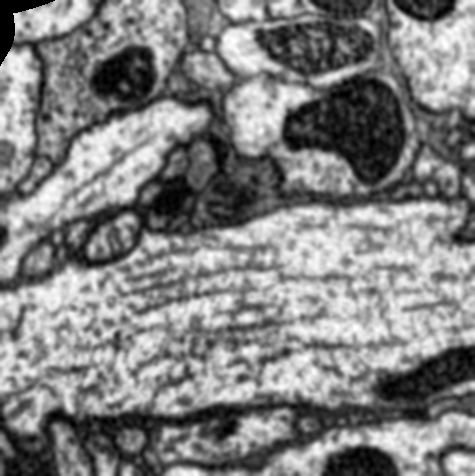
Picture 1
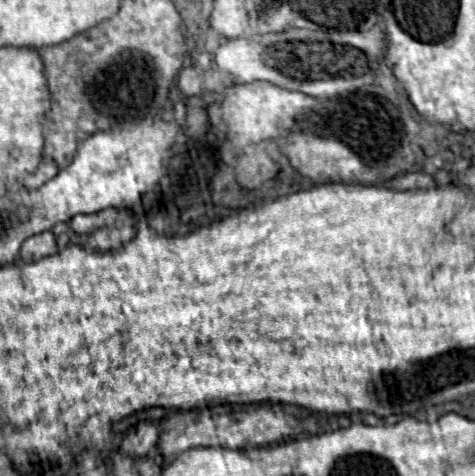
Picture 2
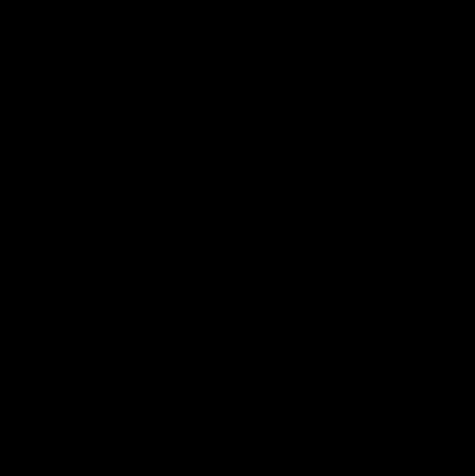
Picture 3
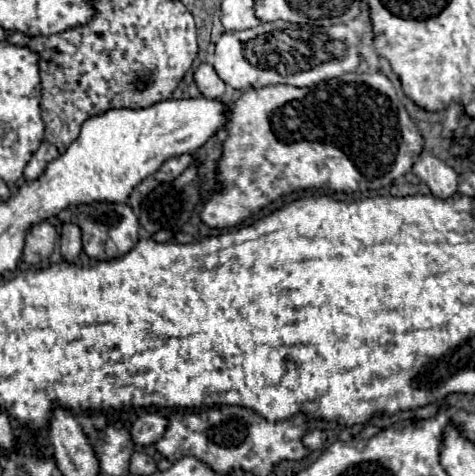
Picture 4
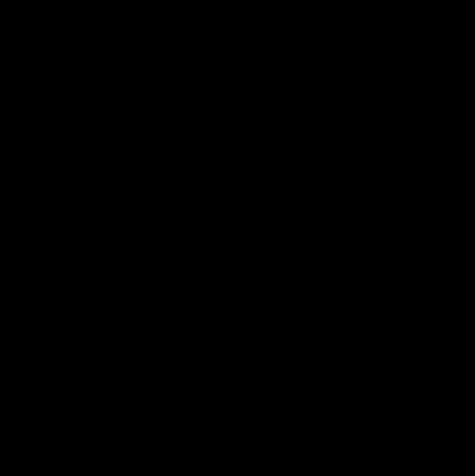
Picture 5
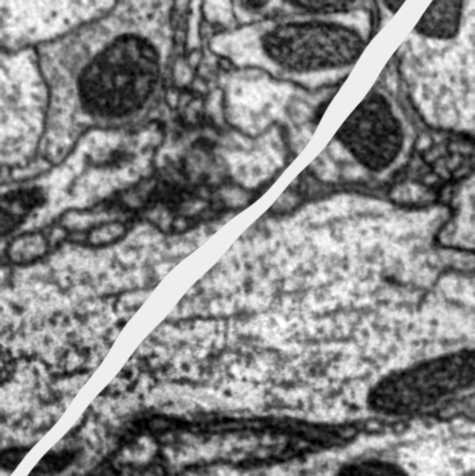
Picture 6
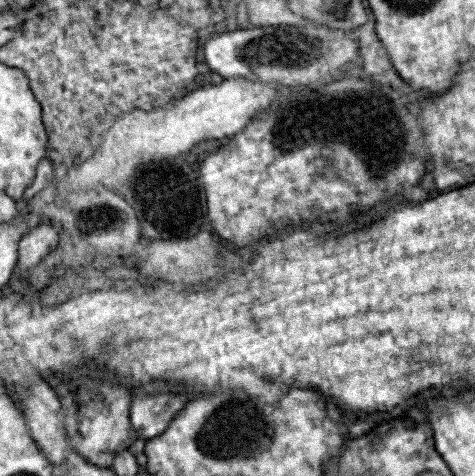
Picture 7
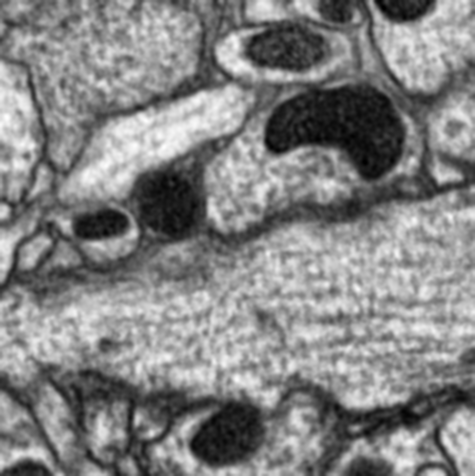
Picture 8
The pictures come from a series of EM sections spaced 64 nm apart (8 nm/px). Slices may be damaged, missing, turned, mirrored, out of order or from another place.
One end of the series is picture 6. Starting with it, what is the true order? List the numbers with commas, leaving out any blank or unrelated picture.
6, 2, 1, 4, 8, 7

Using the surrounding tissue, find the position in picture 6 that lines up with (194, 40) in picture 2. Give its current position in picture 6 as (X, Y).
(188, 26)

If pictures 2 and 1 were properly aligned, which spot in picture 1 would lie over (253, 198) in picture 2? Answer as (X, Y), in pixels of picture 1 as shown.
(256, 203)

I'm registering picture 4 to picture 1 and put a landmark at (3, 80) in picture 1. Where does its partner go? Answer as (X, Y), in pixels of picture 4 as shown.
(8, 72)

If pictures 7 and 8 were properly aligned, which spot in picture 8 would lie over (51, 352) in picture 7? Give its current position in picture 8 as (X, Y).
(51, 348)

